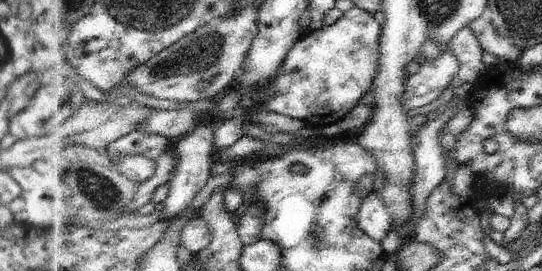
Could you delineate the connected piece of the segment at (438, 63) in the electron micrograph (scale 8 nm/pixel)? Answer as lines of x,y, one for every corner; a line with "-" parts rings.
442,48
438,58
430,58
420,71
409,77
404,94
404,108
416,110
436,102
460,72
460,60
452,50

